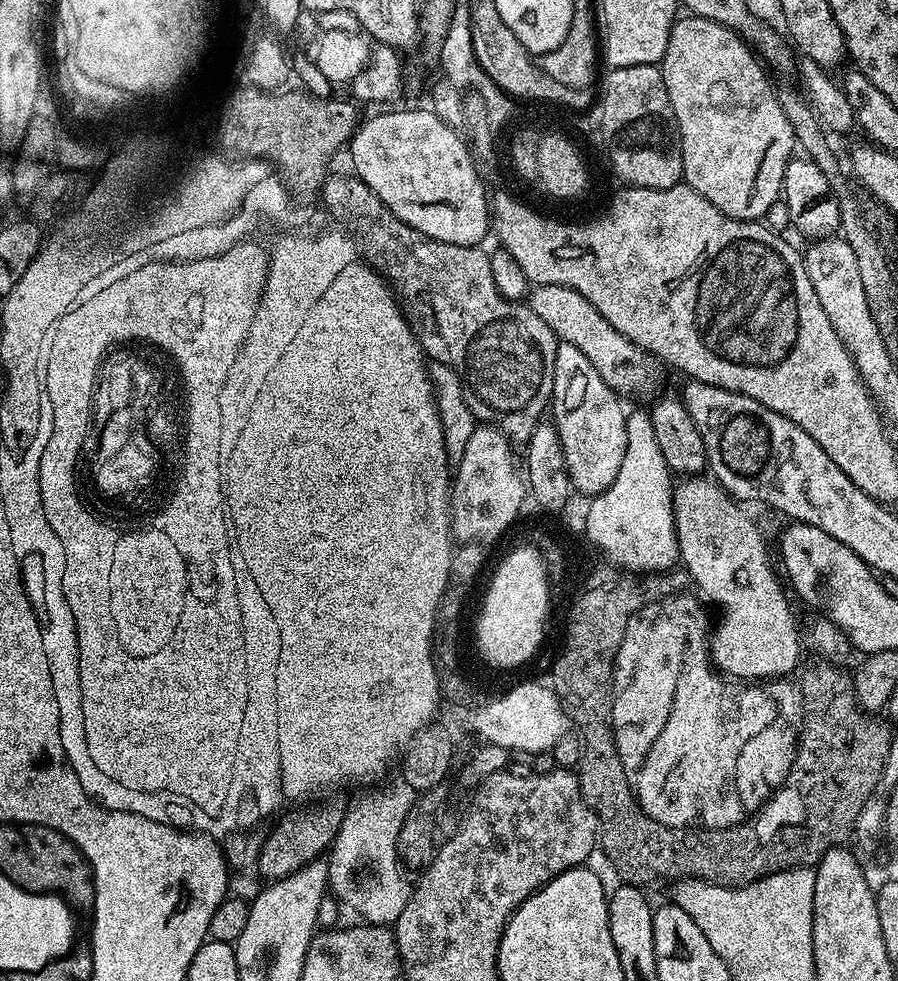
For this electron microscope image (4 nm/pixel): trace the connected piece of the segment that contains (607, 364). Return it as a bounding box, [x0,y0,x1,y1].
[526,284,661,397]

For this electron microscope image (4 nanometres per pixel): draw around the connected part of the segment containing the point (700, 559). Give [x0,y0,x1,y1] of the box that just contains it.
[672,477,802,678]

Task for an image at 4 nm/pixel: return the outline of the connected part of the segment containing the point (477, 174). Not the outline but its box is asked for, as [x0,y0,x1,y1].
[350,107,490,248]

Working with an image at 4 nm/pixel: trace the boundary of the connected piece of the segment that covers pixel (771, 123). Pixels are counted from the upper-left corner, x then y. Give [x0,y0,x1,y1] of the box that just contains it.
[662,14,798,221]

